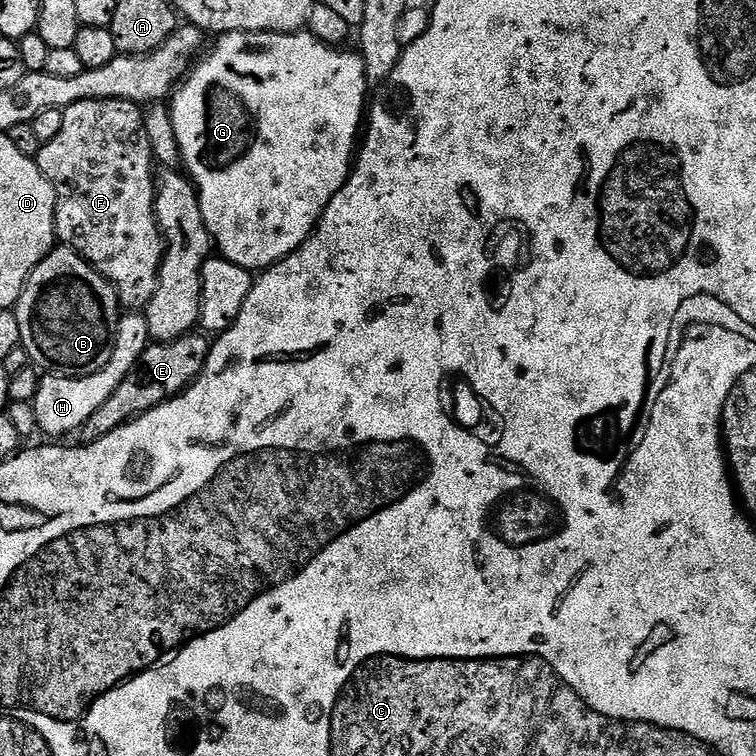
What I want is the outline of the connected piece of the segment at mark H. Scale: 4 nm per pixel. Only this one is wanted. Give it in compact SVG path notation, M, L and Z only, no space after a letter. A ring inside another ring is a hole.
M128 314L121 319L119 328L116 329L116 345L112 351L110 362L98 370L98 374L89 376L54 376L41 375L40 385L36 391L36 399L32 401L32 409L36 412L38 426L43 435L71 437L82 422L88 421L103 404L110 399L110 394L122 386L122 378L134 370L138 358L142 358L148 349L150 337L148 335L148 321L143 315Z

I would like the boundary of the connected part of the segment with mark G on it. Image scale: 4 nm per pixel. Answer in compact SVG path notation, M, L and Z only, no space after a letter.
M301 30L299 32L225 32L217 40L220 41L213 46L212 53L210 53L210 48L207 55L205 55L203 59L193 67L192 71L184 77L180 87L177 88L170 97L170 111L172 113L174 138L178 140L178 150L180 151L183 171L186 170L192 175L190 180L196 189L196 199L200 201L200 210L202 212L202 218L204 219L204 225L206 226L208 233L212 236L212 243L215 251L223 256L224 259L234 262L243 268L249 270L263 270L265 268L271 268L272 265L277 264L279 260L284 260L294 250L298 250L298 246L302 246L302 242L306 242L306 238L312 233L316 228L316 223L322 218L322 214L326 210L330 198L334 198L334 194L338 194L338 190L347 182L348 173L351 172L354 163L354 153L358 148L358 137L362 132L362 121L366 116L366 101L369 99L368 91L370 91L370 85L368 76L364 73L364 60L360 55L355 51L344 52L348 50L341 50L339 47L323 44L318 38L314 38L306 30Z

